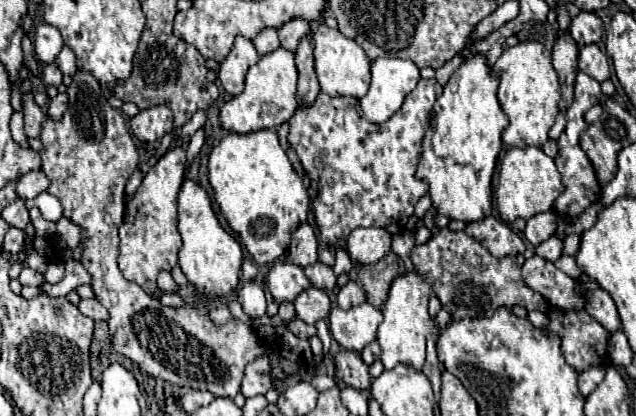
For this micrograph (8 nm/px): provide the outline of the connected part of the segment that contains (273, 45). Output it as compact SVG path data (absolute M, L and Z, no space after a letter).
M265 28L257 34L257 38L253 40L259 56L265 56L265 54L271 54L273 50L279 48L279 38L277 38L277 30L273 28Z

